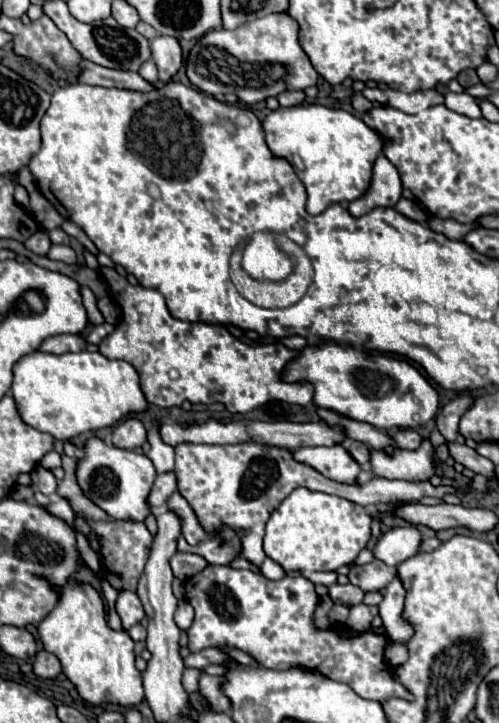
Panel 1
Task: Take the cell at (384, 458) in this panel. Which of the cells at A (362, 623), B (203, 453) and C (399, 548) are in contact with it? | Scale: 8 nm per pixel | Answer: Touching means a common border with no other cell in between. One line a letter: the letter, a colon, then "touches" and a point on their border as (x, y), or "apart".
A: apart
B: touches (401, 479)
C: apart

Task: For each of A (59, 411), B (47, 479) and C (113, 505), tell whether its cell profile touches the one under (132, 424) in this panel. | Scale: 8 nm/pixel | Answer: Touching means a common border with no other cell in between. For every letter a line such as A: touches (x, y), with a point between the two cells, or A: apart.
A: touches (121, 419)
B: apart
C: touches (123, 447)

